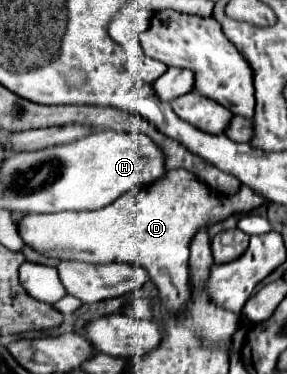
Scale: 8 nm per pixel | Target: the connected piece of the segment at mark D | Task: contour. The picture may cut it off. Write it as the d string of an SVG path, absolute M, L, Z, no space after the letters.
M167 170L159 180L147 186L139 186L135 190L125 192L119 196L113 204L99 208L99 210L83 210L83 212L55 212L55 214L27 214L19 222L19 234L27 246L31 246L35 252L47 256L47 258L57 258L57 260L79 260L87 264L111 264L111 262L123 262L123 264L133 264L141 266L147 270L151 282L159 288L161 296L167 298L169 310L177 312L189 296L187 288L187 278L189 278L189 242L191 236L203 228L211 226L219 220L225 220L233 212L243 212L257 208L265 200L255 194L251 188L241 186L241 190L235 196L223 198L215 196L203 182L199 182L191 172L187 170Z

